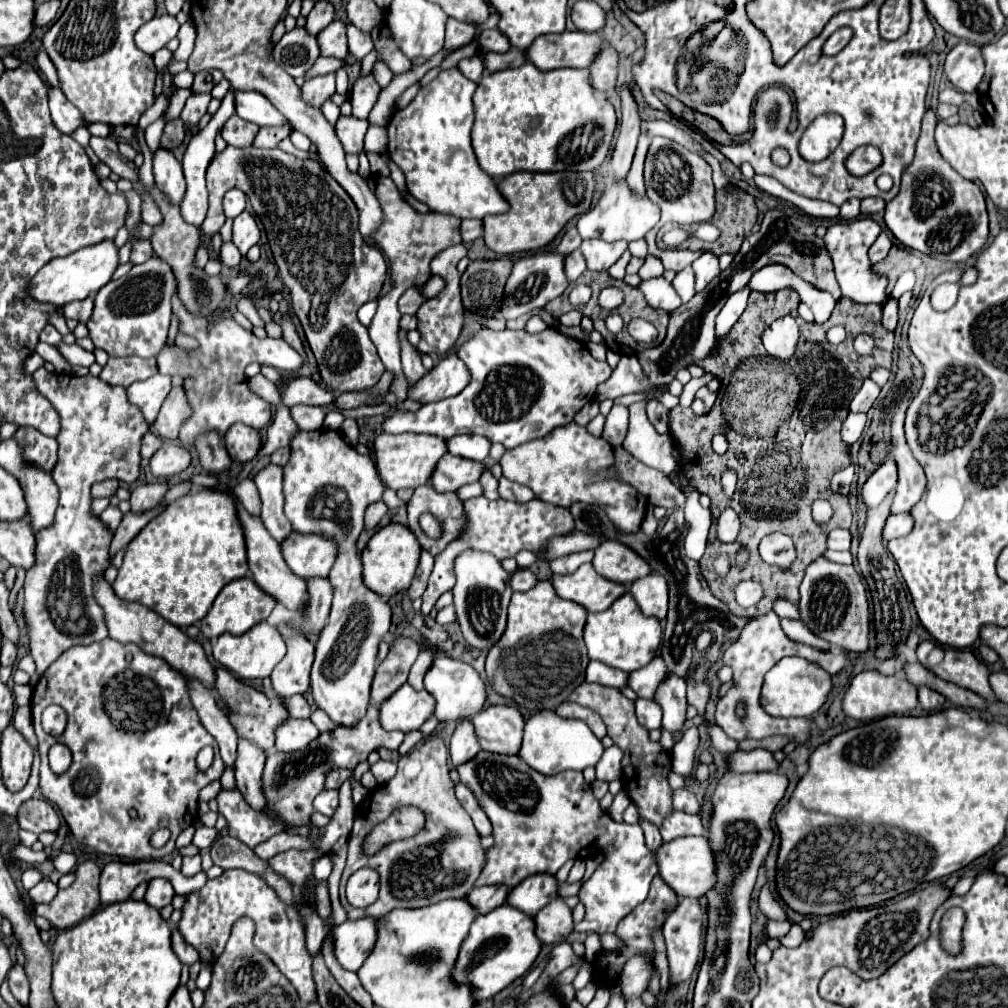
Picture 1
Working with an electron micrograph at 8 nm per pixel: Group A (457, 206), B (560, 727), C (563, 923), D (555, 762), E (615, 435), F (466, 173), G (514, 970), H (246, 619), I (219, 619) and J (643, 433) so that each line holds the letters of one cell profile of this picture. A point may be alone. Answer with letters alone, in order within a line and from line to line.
A F
B D
C
E
G
H I
J

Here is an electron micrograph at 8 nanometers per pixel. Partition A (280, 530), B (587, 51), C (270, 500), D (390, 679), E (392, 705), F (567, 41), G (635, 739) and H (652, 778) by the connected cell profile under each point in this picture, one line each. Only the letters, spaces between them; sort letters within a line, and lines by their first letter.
A C
B F
D
E
G H

